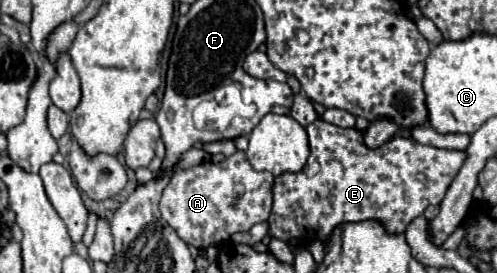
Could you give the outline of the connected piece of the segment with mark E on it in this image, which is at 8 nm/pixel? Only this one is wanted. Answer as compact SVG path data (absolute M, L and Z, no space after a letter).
M322 119L306 127L310 137L307 165L320 163L320 171L308 177L304 169L296 175L280 175L272 187L274 203L268 217L270 231L262 243L280 239L284 243L296 239L298 247L308 247L314 241L328 243L338 225L358 221L378 221L386 233L404 233L408 223L424 213L428 205L438 205L452 179L468 157L466 151L438 149L422 145L406 137L392 137L384 145L370 149L364 143L364 133L356 127L344 129Z

